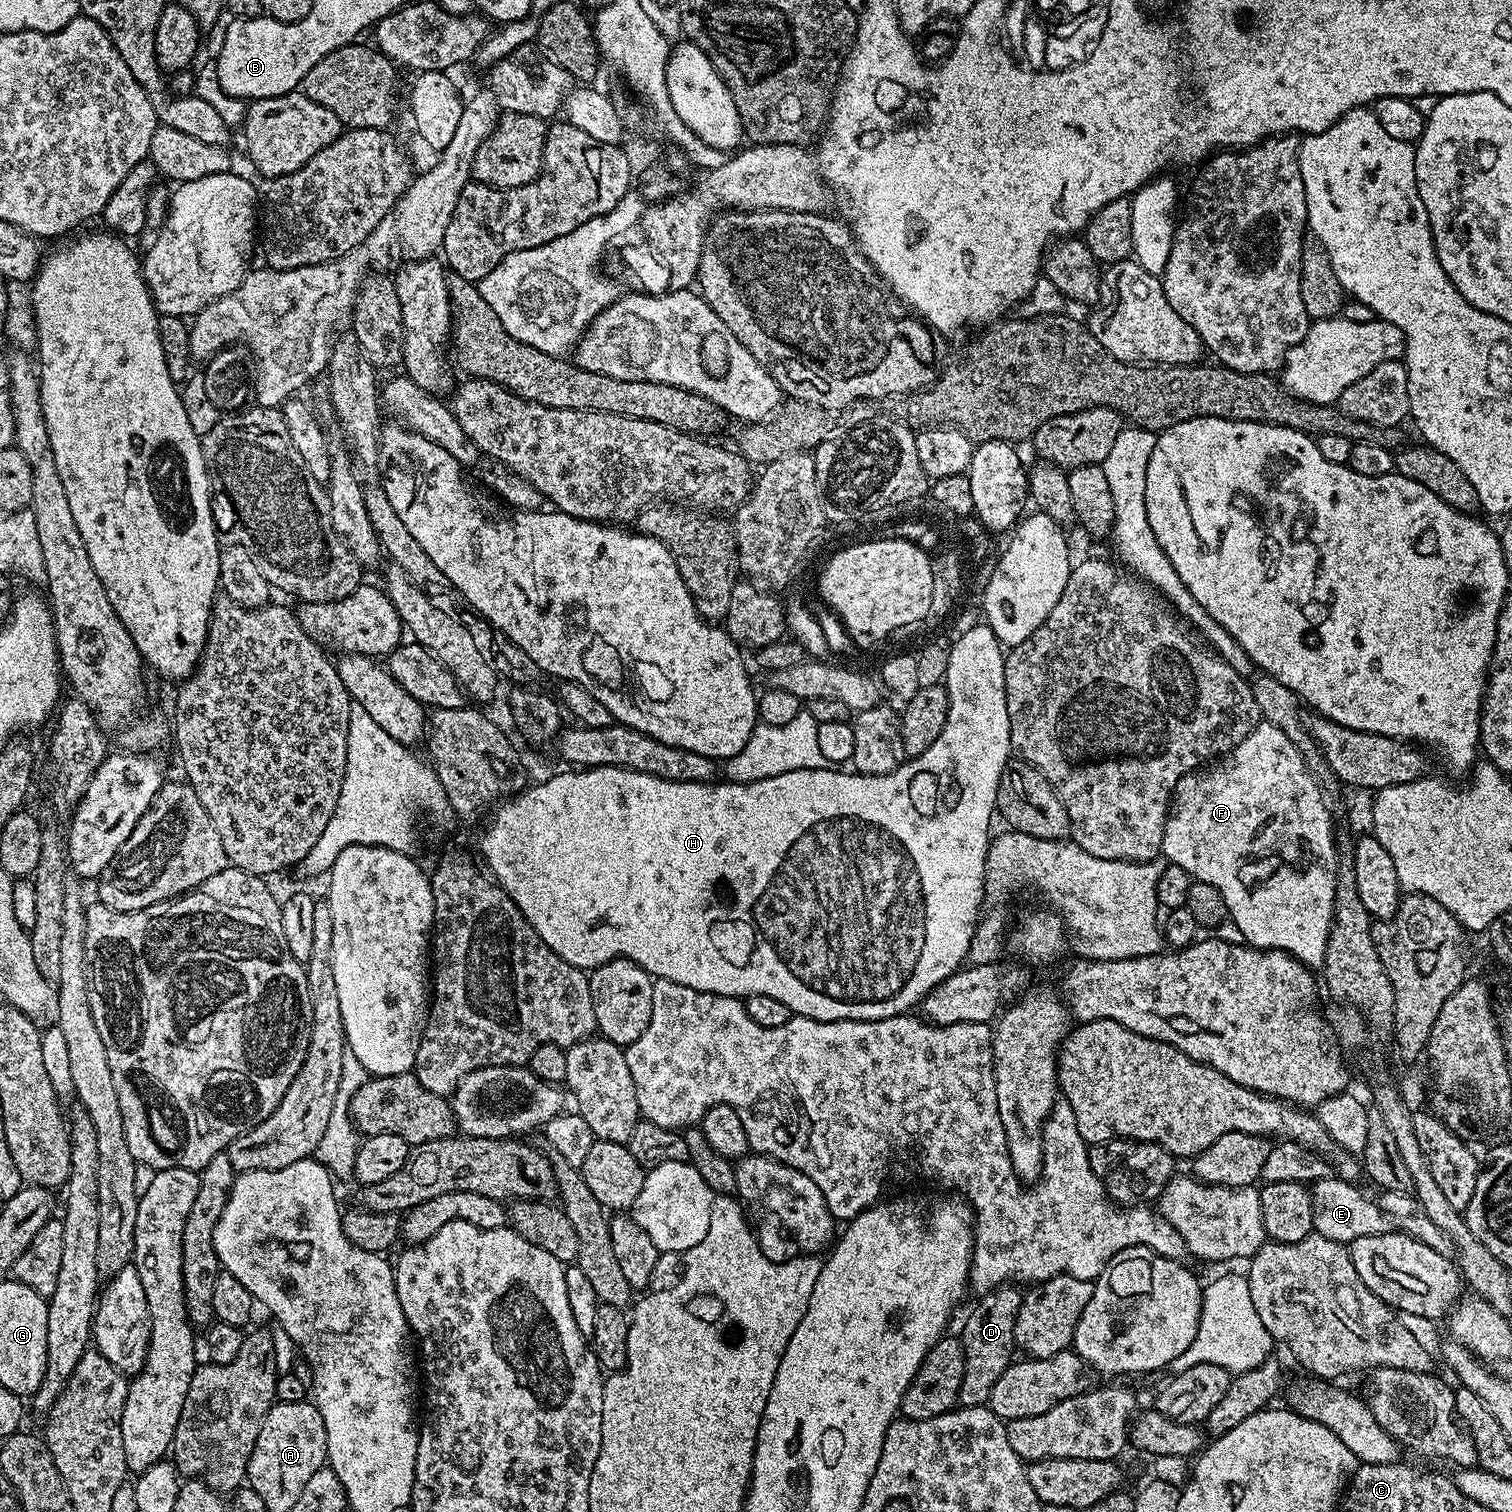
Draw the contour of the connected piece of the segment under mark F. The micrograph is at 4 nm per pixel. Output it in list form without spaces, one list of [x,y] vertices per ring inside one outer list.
[[[1261,722],[1257,724],[1254,731],[1246,734],[1246,738],[1242,738],[1242,742],[1238,742],[1238,746],[1234,746],[1225,755],[1219,757],[1211,767],[1204,771],[1196,775],[1189,774],[1176,783],[1176,789],[1172,792],[1168,817],[1164,823],[1160,852],[1169,864],[1182,866],[1182,870],[1186,870],[1193,881],[1201,880],[1219,890],[1228,907],[1231,923],[1236,923],[1237,930],[1244,935],[1241,936],[1243,943],[1253,948],[1285,952],[1296,960],[1302,961],[1309,968],[1319,969],[1324,963],[1326,942],[1330,934],[1332,911],[1334,910],[1336,834],[1332,809],[1328,801],[1324,799],[1319,784],[1304,765],[1302,754],[1298,754],[1294,742],[1290,742],[1290,738],[1286,738],[1286,734],[1282,734],[1282,730],[1278,730],[1278,726],[1270,726]]]

